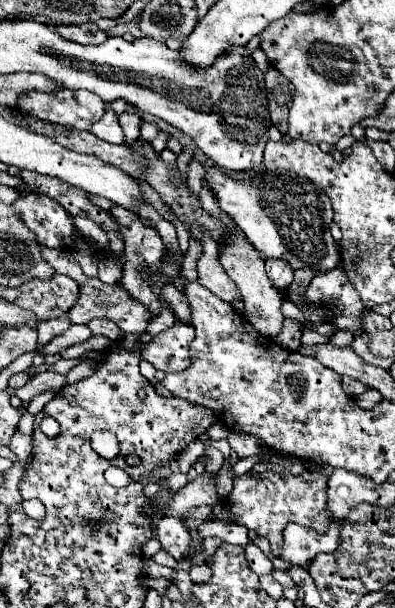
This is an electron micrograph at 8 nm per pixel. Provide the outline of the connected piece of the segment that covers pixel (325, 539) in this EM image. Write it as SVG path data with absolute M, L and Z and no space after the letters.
M344 521L330 523L326 533L318 533L298 523L288 523L282 537L280 559L292 565L308 565L318 553L330 553L338 547L338 537Z

